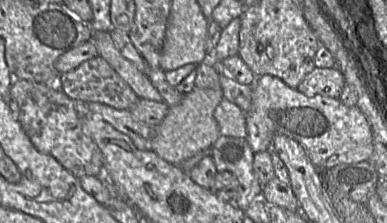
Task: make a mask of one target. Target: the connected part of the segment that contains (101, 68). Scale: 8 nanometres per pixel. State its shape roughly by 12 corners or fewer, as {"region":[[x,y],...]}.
{"region":[[100,55],[59,74],[72,100],[129,110],[139,97]]}

